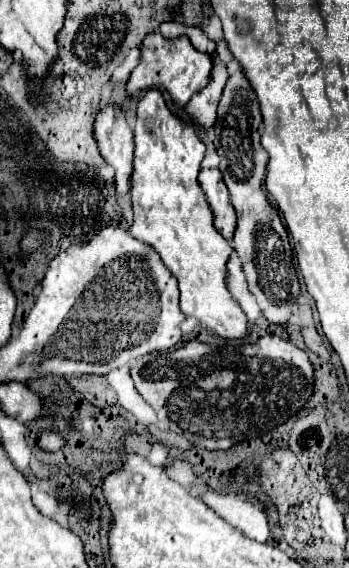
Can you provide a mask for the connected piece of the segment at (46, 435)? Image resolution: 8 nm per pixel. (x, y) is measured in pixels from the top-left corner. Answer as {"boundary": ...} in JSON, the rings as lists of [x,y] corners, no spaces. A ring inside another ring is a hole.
{"boundary":[[[42,432],[42,436],[40,436],[38,444],[40,444],[44,450],[56,452],[56,450],[64,444],[64,440],[62,440],[62,438],[60,438],[60,434],[56,434],[56,432]]]}

